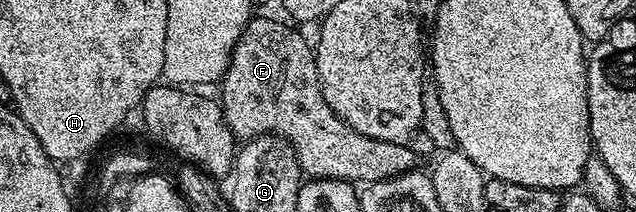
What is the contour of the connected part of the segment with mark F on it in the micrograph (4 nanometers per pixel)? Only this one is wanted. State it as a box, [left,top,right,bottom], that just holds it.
[220,16,420,184]

